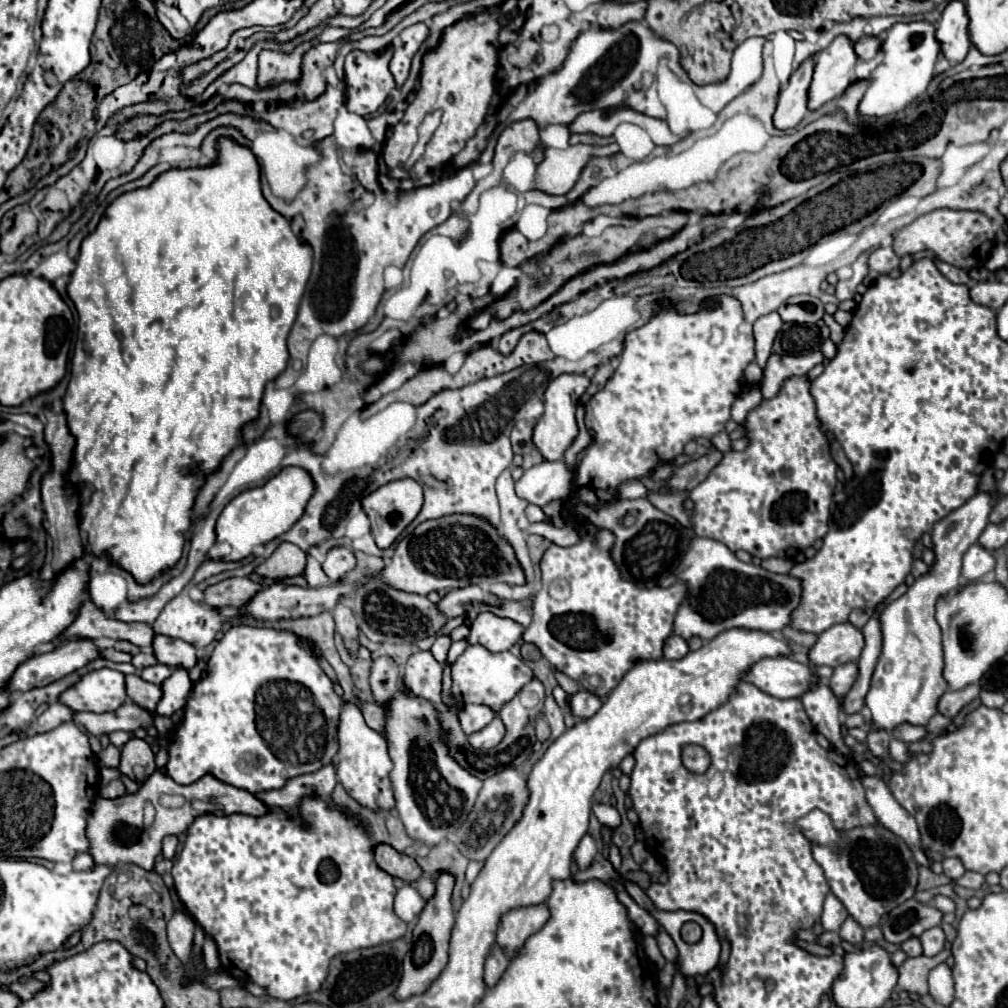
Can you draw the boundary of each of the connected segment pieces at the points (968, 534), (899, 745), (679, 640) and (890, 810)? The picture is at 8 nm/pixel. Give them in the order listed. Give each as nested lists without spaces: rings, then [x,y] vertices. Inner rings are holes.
[[[989,493],[973,495],[965,505],[945,515],[933,525],[933,553],[935,563],[929,565],[929,573],[923,573],[915,583],[895,601],[887,603],[879,613],[883,651],[879,655],[871,689],[867,693],[867,707],[871,709],[873,727],[893,731],[901,723],[925,725],[937,713],[937,699],[947,691],[943,679],[943,649],[941,629],[935,621],[935,605],[941,597],[957,591],[961,577],[961,557],[977,543],[991,513]]]
[[[891,739],[891,743],[889,743],[889,755],[891,755],[895,761],[905,763],[905,761],[909,759],[909,749],[907,749],[907,745],[905,745],[903,741]]]
[[[671,635],[663,645],[663,657],[665,659],[681,659],[687,653],[689,653],[689,647],[687,647],[687,641],[683,637]]]
[[[877,773],[873,777],[863,775],[861,783],[863,783],[863,789],[865,789],[867,803],[873,809],[877,821],[881,825],[885,825],[889,831],[893,831],[895,835],[899,835],[909,845],[919,847],[921,841],[919,841],[917,823],[913,821],[913,817],[909,817],[909,813],[905,813],[905,809],[901,809],[901,805],[893,797],[891,789],[885,785],[881,773]]]

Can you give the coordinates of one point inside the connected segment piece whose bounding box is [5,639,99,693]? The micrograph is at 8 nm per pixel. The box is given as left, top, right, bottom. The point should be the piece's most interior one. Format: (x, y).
(39, 671)

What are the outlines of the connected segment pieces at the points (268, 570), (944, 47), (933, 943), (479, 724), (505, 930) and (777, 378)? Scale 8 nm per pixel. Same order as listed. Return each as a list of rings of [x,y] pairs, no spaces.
[[[281,543],[269,559],[265,559],[259,567],[255,567],[255,573],[271,579],[293,577],[305,571],[305,563],[307,563],[305,551],[301,551],[293,543]]]
[[[949,1],[943,17],[937,23],[937,39],[941,43],[941,53],[949,59],[951,65],[961,63],[971,47],[967,25],[969,17],[965,13],[965,3]]]
[[[933,927],[933,929],[927,929],[923,935],[921,935],[921,943],[923,943],[923,953],[933,957],[937,955],[941,949],[943,949],[943,943],[945,943],[945,933],[941,927]]]
[[[465,705],[459,713],[459,723],[463,727],[463,731],[467,735],[483,729],[485,725],[489,725],[489,721],[493,721],[495,713],[487,707],[487,705]]]
[[[545,903],[511,909],[499,921],[497,943],[509,955],[513,955],[529,935],[537,933],[545,925],[547,919],[549,919],[549,907]]]
[[[813,351],[813,353],[801,355],[801,357],[771,353],[769,359],[767,359],[767,365],[763,369],[761,383],[759,383],[763,397],[765,399],[775,397],[779,393],[779,387],[781,387],[783,379],[787,379],[791,375],[805,375],[819,363],[823,363],[823,353],[821,351]]]

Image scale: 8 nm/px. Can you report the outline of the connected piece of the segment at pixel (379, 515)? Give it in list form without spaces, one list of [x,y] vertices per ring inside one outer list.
[[[409,477],[407,479],[397,479],[397,481],[389,481],[387,485],[375,489],[367,497],[363,497],[361,503],[363,503],[363,509],[367,511],[369,521],[371,521],[371,533],[375,537],[377,547],[385,549],[385,547],[389,547],[401,535],[401,531],[421,511],[421,505],[423,505],[423,489],[421,489],[421,485],[417,485],[417,481],[413,481]]]

